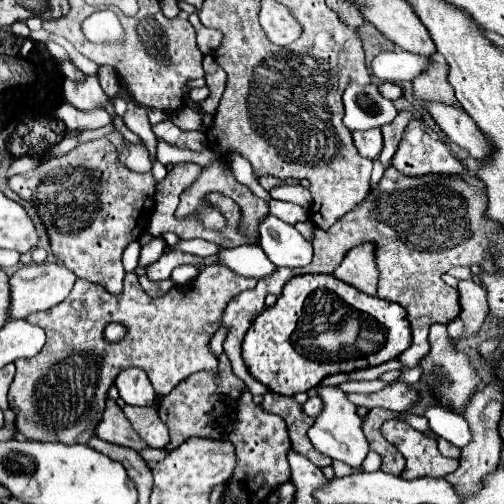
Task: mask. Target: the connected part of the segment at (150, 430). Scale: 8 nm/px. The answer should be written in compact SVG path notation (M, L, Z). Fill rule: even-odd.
M128 406L126 418L132 422L138 436L150 446L150 448L164 448L168 444L168 428L158 418L156 410L152 408L132 408Z

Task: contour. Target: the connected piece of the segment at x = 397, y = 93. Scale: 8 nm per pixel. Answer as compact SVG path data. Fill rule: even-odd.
M384 82L384 84L380 84L378 88L380 88L382 96L388 98L388 100L396 100L396 98L400 98L400 96L404 94L404 90L402 90L398 84L392 84L392 82Z

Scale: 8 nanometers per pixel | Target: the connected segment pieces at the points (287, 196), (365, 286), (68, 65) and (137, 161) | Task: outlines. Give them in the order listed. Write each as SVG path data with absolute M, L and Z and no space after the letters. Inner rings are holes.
M282 184L282 186L276 186L270 190L272 198L276 200L286 200L286 202L294 202L294 204L300 204L302 208L310 208L312 206L312 194L306 186L302 184L294 184L294 186L288 186L288 184Z
M366 244L350 250L342 260L342 264L334 270L334 276L368 296L376 296L378 270L376 270L374 246Z
M59 61L60 69L65 77L68 77L76 82L84 80L85 75L75 67L70 61Z
M130 144L128 148L128 158L126 158L126 168L130 168L132 172L150 172L152 170L152 162L148 158L148 148L144 144Z

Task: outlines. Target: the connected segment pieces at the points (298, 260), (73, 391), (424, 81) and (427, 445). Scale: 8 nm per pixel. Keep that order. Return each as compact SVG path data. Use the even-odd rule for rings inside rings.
M266 216L260 224L260 246L276 266L306 266L312 260L312 244L290 224Z
M206 266L200 276L188 286L174 286L164 296L150 298L134 272L124 278L122 296L112 296L102 290L98 284L88 280L76 280L72 292L58 306L30 314L26 320L44 328L46 344L34 356L26 360L16 360L16 376L8 392L10 408L16 412L18 432L28 440L38 442L62 442L62 444L86 444L94 436L94 428L102 418L104 402L108 398L108 390L114 384L114 378L130 368L142 368L149 377L157 395L168 395L186 376L200 370L216 370L218 360L214 352L210 352L210 338L220 328L220 318L228 306L228 302L240 294L242 290L250 290L258 284L254 278L238 276L230 272L226 266ZM110 322L120 322L126 328L126 336L120 342L104 340L104 328Z
M434 54L430 56L430 60L432 60L430 70L412 80L414 96L424 102L440 102L440 104L458 106L454 88L450 88L446 80L446 60L442 60L442 54Z
M388 420L382 426L382 436L394 444L400 454L406 458L406 468L402 478L440 478L452 474L458 468L458 460L446 458L438 452L436 440L414 430L410 424L402 420Z

